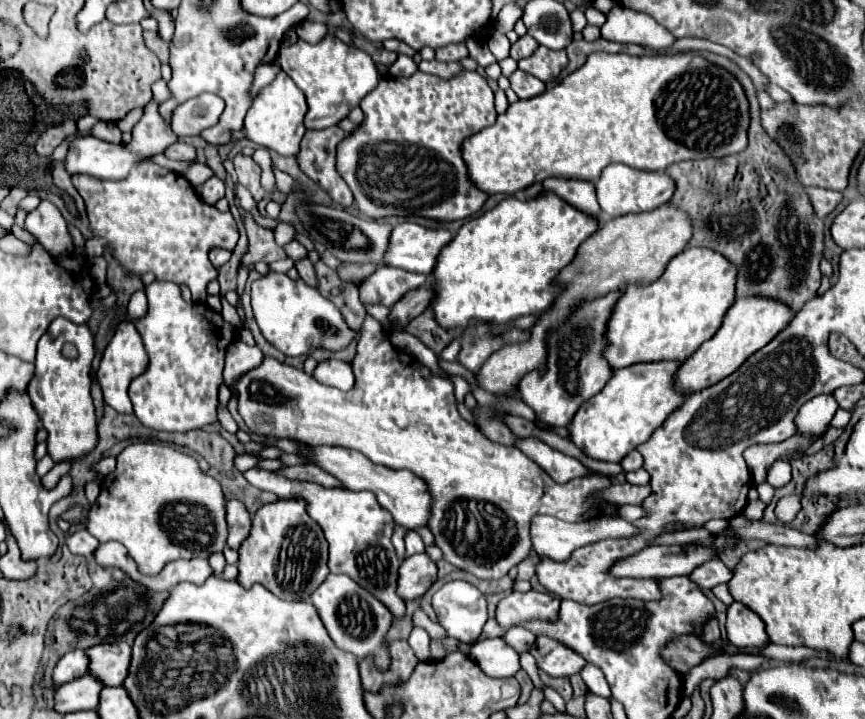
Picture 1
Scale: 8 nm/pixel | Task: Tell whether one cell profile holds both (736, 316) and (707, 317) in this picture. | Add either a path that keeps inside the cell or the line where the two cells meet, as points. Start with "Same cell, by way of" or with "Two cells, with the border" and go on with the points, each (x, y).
Two cells, with the border (680, 364), (683, 364), (691, 357), (703, 343), (713, 338), (713, 335), (721, 327), (723, 319), (729, 307), (734, 303), (734, 300)

